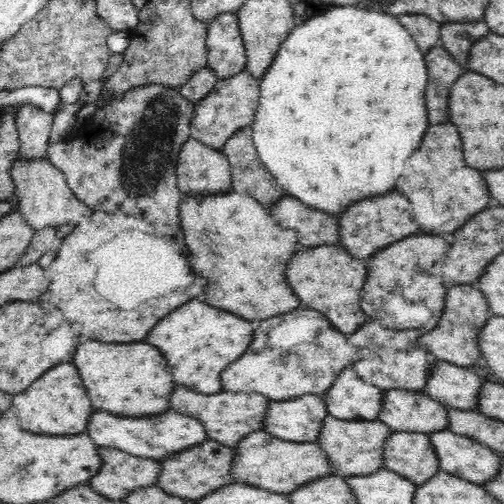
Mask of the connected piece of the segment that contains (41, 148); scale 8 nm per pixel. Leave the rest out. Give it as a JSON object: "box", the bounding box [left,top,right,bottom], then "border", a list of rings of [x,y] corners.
{"box":[16,104,54,160],"border":[[[24,104],[18,108],[16,126],[21,143],[20,158],[32,160],[48,157],[53,119],[54,116],[34,104]]]}

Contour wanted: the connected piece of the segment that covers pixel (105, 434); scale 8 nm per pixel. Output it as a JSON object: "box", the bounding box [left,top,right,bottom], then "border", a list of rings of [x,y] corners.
{"box":[87,412,207,460],"border":[[[94,412],[90,416],[87,435],[98,447],[118,448],[132,456],[162,460],[172,453],[180,452],[207,439],[206,430],[195,418],[179,412],[162,412],[156,416],[132,418],[132,416],[112,416],[108,412]]]}

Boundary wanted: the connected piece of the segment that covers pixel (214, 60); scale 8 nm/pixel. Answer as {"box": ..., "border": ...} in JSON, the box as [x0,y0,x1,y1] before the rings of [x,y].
{"box":[207,12,247,80],"border":[[[223,12],[215,16],[207,28],[207,65],[212,68],[218,80],[226,80],[230,76],[243,71],[247,66],[247,56],[243,36],[239,29],[237,12]]]}

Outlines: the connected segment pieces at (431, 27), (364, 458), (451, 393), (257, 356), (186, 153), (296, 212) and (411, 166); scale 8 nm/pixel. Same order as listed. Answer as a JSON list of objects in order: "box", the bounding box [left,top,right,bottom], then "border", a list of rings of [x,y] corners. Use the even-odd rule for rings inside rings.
[{"box":[397,13,441,56],"border":[[[404,13],[397,17],[400,23],[414,37],[424,56],[429,51],[429,48],[440,44],[439,32],[441,24],[436,22],[436,20],[432,20],[426,15],[417,15],[416,13]]]},{"box":[315,415,391,477],"border":[[[328,415],[322,421],[321,431],[315,442],[323,448],[334,474],[342,477],[369,475],[383,468],[384,443],[391,432],[391,428],[378,419],[340,420]]]},{"box":[422,361,484,410],"border":[[[436,361],[427,372],[422,392],[446,407],[460,410],[477,410],[477,396],[484,384],[482,377],[466,367]]]},{"box":[221,308,356,401],"border":[[[298,308],[260,322],[260,326],[254,330],[254,340],[248,345],[247,352],[222,369],[221,387],[224,392],[257,392],[271,401],[290,400],[305,394],[321,396],[334,384],[340,371],[351,366],[356,357],[356,348],[348,344],[347,335],[334,327],[321,312]]]},{"box":[175,137,233,196],"border":[[[191,137],[178,154],[175,173],[181,196],[229,193],[233,188],[225,154]]]},{"box":[268,194,339,248],"border":[[[288,194],[282,195],[273,205],[268,209],[270,216],[283,227],[295,229],[300,234],[298,248],[339,244],[338,218],[328,212],[309,208],[302,201]]]},{"box":[396,121,492,235],"border":[[[452,121],[429,125],[420,148],[406,161],[406,168],[396,182],[396,192],[412,202],[414,221],[419,224],[420,234],[430,235],[453,234],[472,216],[484,212],[492,199],[481,171],[464,164],[460,132]],[[440,208],[448,208],[452,218],[436,222],[432,210],[440,216]]]}]

